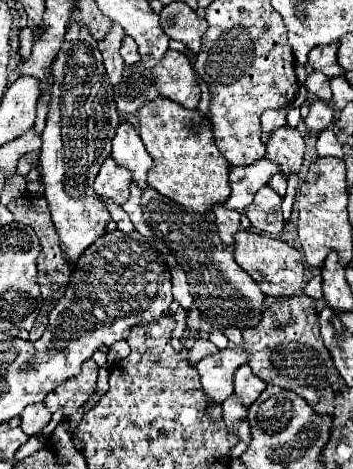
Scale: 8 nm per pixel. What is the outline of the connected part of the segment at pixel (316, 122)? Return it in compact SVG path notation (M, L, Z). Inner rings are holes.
M314 101L314 103L310 105L310 113L308 113L308 117L306 117L304 121L306 121L306 127L308 127L310 131L320 133L320 131L324 131L324 129L328 129L328 127L332 125L332 121L334 121L334 111L332 111L332 107L330 107L328 103L324 103L324 101Z

